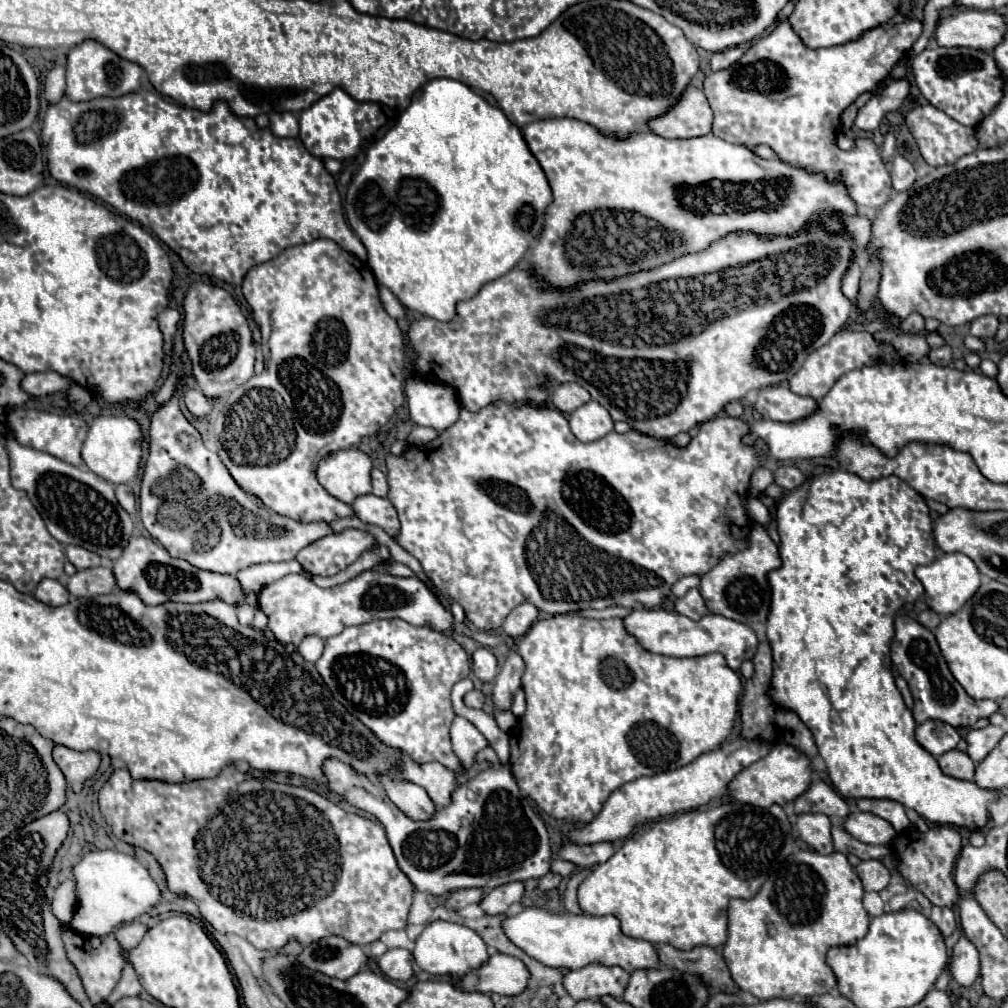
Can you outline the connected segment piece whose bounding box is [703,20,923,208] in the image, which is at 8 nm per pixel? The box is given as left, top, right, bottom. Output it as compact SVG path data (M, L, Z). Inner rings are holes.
M909 20L901 24L885 24L875 30L865 32L857 42L847 42L845 46L809 50L803 46L799 36L791 30L789 22L781 22L775 26L775 30L769 36L763 36L761 40L757 40L743 54L743 58L737 60L737 64L705 76L703 90L715 114L711 132L725 142L743 144L747 148L767 144L779 154L781 160L793 166L825 172L829 178L845 180L845 186L849 188L849 194L857 202L857 206L881 208L893 192L889 172L875 144L869 140L859 142L859 146L851 152L839 150L835 146L839 116L863 92L871 92L877 86L877 82L891 72L897 60L901 60L911 50L915 40L921 36L921 30L923 26L919 20Z

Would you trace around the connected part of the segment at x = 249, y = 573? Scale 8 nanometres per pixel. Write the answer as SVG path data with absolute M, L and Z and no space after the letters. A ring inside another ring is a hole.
M297 560L279 564L255 564L237 572L237 578L244 592L259 592L264 586L293 572L301 572L301 564Z

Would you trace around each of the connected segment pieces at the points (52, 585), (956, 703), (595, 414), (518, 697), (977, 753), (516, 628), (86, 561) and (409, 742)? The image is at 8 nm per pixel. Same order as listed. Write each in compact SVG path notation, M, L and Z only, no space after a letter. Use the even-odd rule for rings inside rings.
M43 578L35 588L35 598L49 606L63 606L69 600L69 592L59 580Z
M897 616L895 618L895 636L891 640L891 660L897 668L897 672L907 680L911 696L913 696L913 718L917 724L925 722L925 720L943 720L947 724L951 724L957 730L969 730L975 726L975 722L979 718L989 718L991 714L995 714L999 710L997 702L993 700L973 700L969 698L969 694L965 694L965 690L961 690L961 684L949 674L949 668L945 664L945 658L941 656L941 650L937 646L937 640L933 636L931 630L923 628L917 620L909 618L909 616Z
M591 400L569 416L569 426L577 440L595 442L613 430L613 420L599 402Z
M519 688L519 690L515 692L515 696L513 696L511 712L515 714L516 718L521 718L521 714L525 712L525 694L523 694L523 690L521 690L521 688Z
M989 724L989 726L981 728L981 730L969 730L969 734L965 738L967 744L969 744L969 748L967 748L969 758L973 762L981 762L999 744L1003 734L1005 734L1003 728L993 726L993 724Z
M523 602L509 612L509 616L503 622L503 632L507 632L511 638L521 638L537 618L537 608L531 602Z
M65 546L65 554L67 560L77 568L77 570L87 570L87 568L95 568L101 564L101 558L97 558L97 554L81 548L81 546Z
M399 618L377 620L361 626L349 626L341 634L325 640L325 652L317 660L317 670L333 696L365 726L369 726L385 744L405 750L415 762L437 760L449 770L461 774L465 768L451 750L449 728L455 718L451 706L451 688L469 676L471 664L465 650L451 638L431 628L411 626Z

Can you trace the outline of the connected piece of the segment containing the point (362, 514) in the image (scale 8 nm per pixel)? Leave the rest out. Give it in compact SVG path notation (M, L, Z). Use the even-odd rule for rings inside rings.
M365 494L361 498L357 498L351 508L355 510L357 518L365 524L373 524L383 528L393 540L399 536L399 518L397 518L397 510L391 504L389 498L379 498L375 494Z

